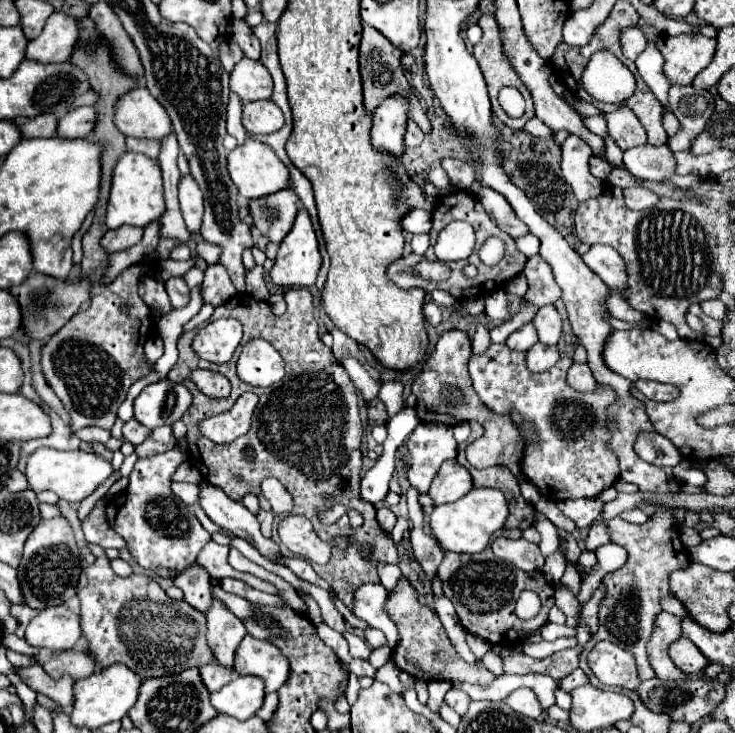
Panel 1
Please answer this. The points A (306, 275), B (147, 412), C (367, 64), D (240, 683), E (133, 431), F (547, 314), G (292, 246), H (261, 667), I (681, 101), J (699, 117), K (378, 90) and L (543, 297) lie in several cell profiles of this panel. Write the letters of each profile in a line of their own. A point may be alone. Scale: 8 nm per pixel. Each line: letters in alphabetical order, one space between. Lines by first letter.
A G
B
C K
D
E
F
H
I J
L

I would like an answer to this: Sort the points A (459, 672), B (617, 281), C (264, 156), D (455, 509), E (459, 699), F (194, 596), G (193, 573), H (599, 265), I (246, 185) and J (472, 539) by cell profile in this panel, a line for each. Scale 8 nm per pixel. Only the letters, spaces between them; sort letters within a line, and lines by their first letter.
A
B H
C I
D J
E
F G

